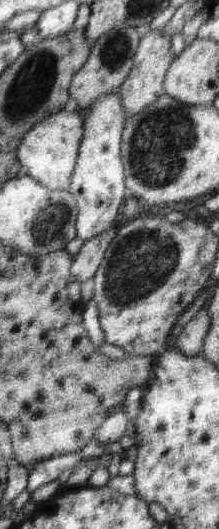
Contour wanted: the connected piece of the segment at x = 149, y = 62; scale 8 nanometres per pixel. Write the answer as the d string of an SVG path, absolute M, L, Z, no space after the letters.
M162 30L143 32L133 57L132 70L129 72L125 83L118 88L121 100L123 100L123 110L125 110L125 116L127 116L126 120L129 120L135 114L139 114L141 110L145 110L159 96L166 94L164 92L164 79L169 71L171 62L173 62L173 58L176 57L170 50L170 39L167 34L163 34Z

